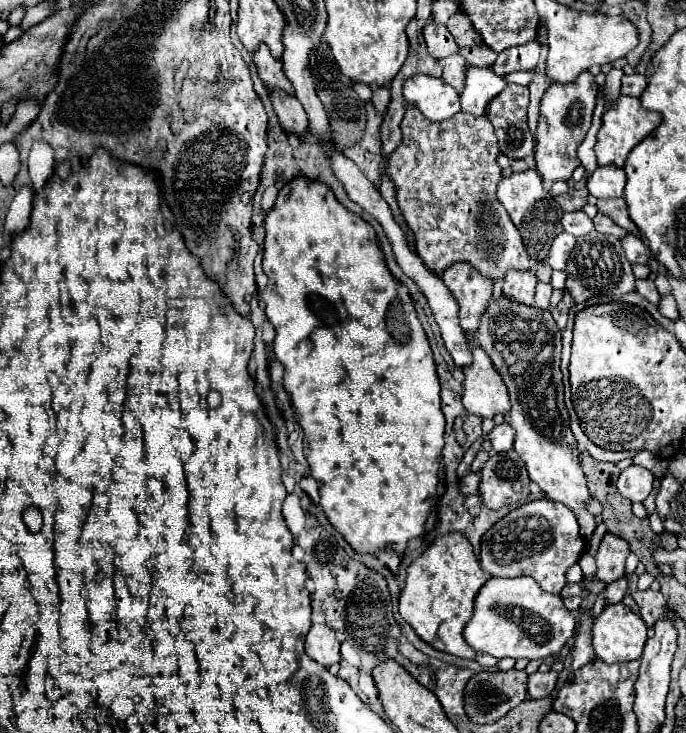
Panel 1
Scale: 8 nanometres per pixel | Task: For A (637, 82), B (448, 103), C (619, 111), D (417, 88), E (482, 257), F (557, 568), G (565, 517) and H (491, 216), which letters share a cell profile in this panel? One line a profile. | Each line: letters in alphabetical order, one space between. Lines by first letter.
A
B D
C
E H
F G

